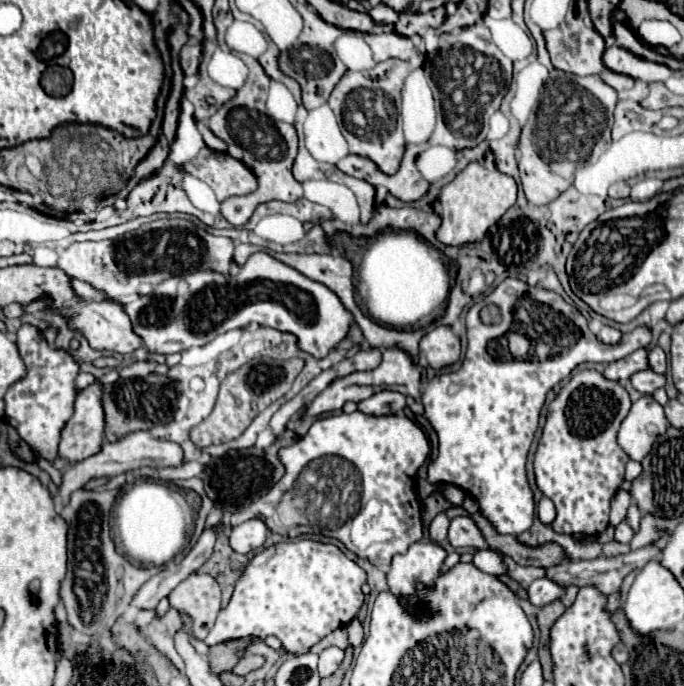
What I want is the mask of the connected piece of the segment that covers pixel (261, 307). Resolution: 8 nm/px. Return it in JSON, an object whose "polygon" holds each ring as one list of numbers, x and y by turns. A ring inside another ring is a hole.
{"polygon":[[264,251,250,255,238,275,224,277,216,271,196,271,172,277,156,285,150,295,126,303,124,309,132,319,134,331,142,337,144,347,150,353,162,355,200,347,220,333,258,323,292,333,302,351,314,357,326,357,346,337,352,325,352,315,326,285,308,279]]}

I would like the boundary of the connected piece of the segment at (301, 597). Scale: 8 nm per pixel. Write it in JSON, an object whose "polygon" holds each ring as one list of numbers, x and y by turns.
{"polygon":[[310,539,272,545,264,549,262,553,258,553,248,563,228,607,220,611,216,625,212,627,212,631,208,633,204,641,206,645,216,645,230,639,242,639,248,635,256,635,262,639,268,635,274,635,282,641,284,651,292,655,306,653,322,637,326,637,338,627,346,627,358,615,364,603,364,593,362,593,364,583,366,583,364,569,358,567,354,561,350,561,336,545,316,543]]}

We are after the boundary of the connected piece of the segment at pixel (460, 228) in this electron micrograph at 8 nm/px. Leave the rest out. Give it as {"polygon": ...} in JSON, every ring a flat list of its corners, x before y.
{"polygon":[[468,163,448,185,440,189,442,205,442,225,436,231,436,237,444,245,464,245,480,241,486,235,486,229,506,213,516,201,516,181,498,169,488,169,482,163]]}

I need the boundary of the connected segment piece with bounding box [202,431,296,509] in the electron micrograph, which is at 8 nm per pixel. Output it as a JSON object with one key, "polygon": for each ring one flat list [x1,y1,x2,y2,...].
{"polygon":[[286,431,284,437,280,437,276,443,272,443,266,449,238,449,228,451,224,457,214,457,204,465,204,489,206,495,222,509,240,509,246,505,246,501,254,501,266,489,276,485,282,477,282,463,278,461,278,449,284,445,290,445,296,441,296,435,292,431]]}

